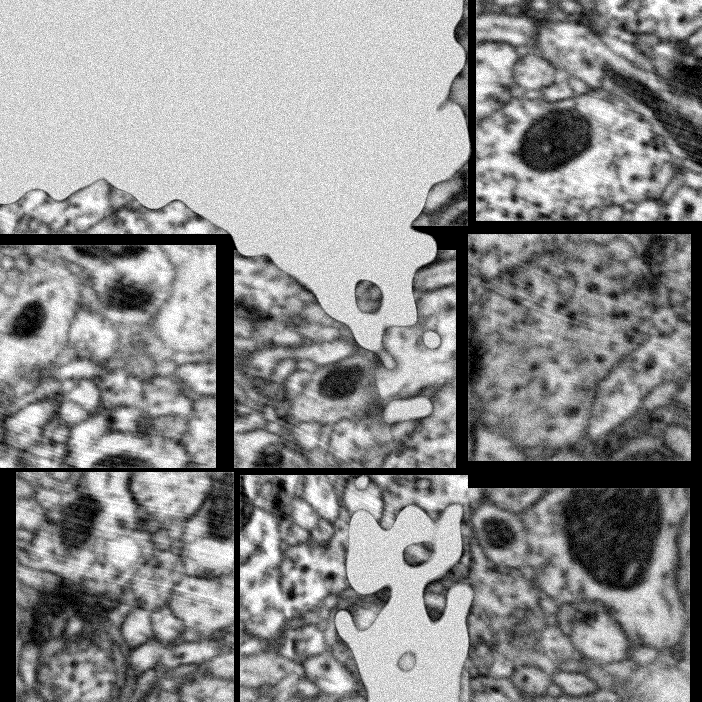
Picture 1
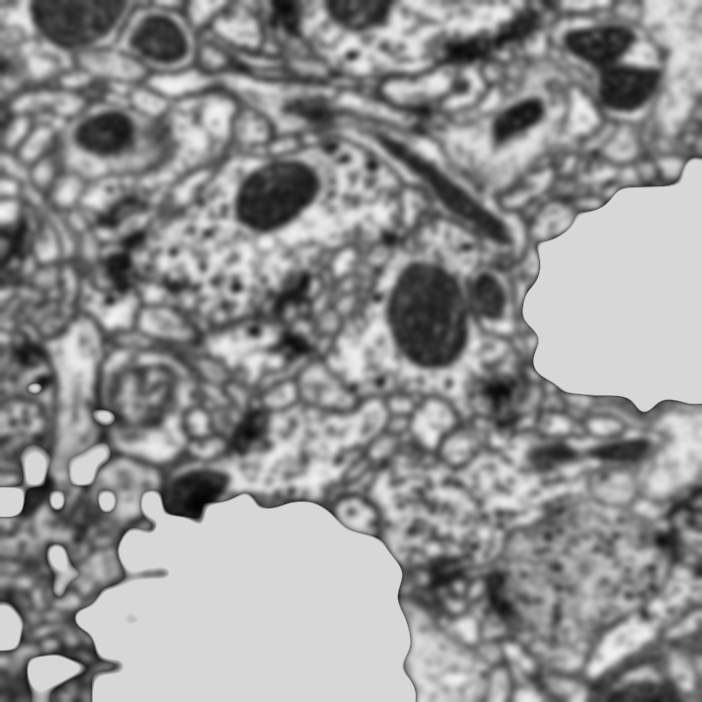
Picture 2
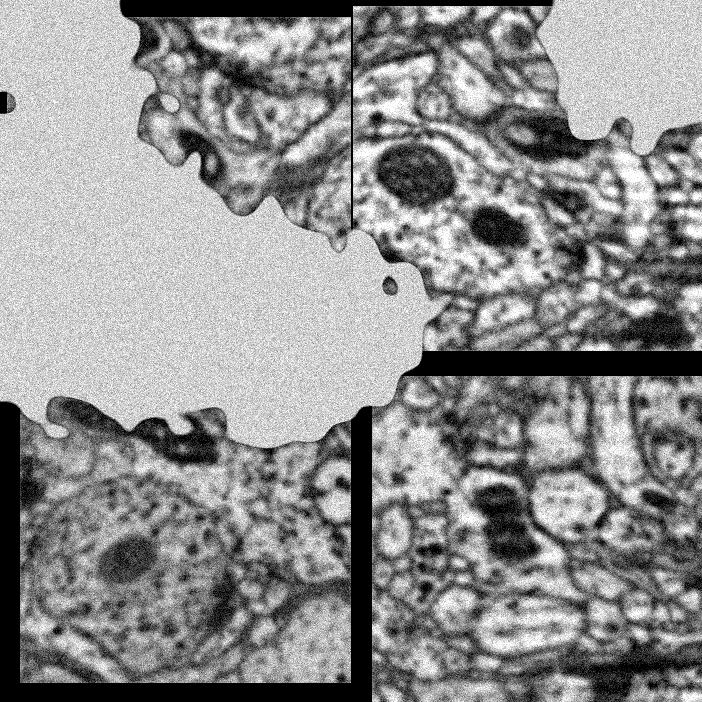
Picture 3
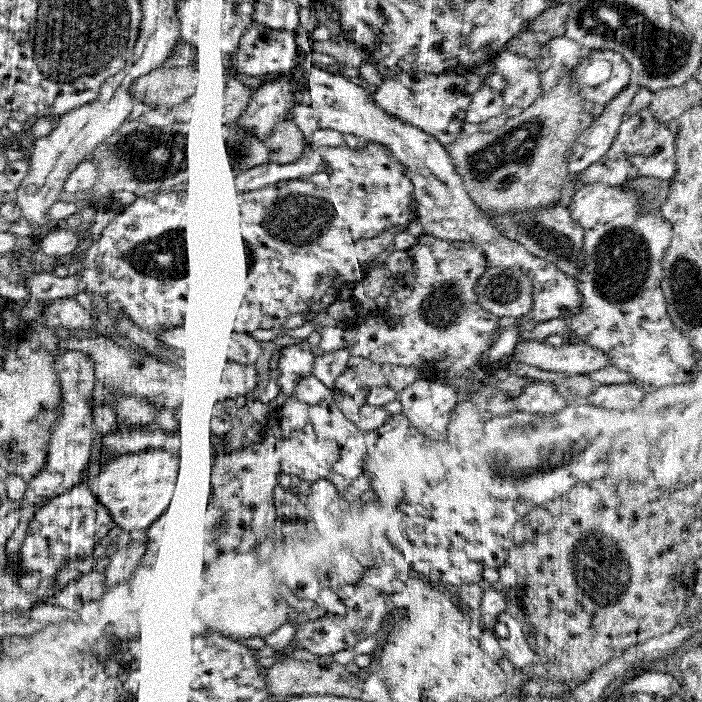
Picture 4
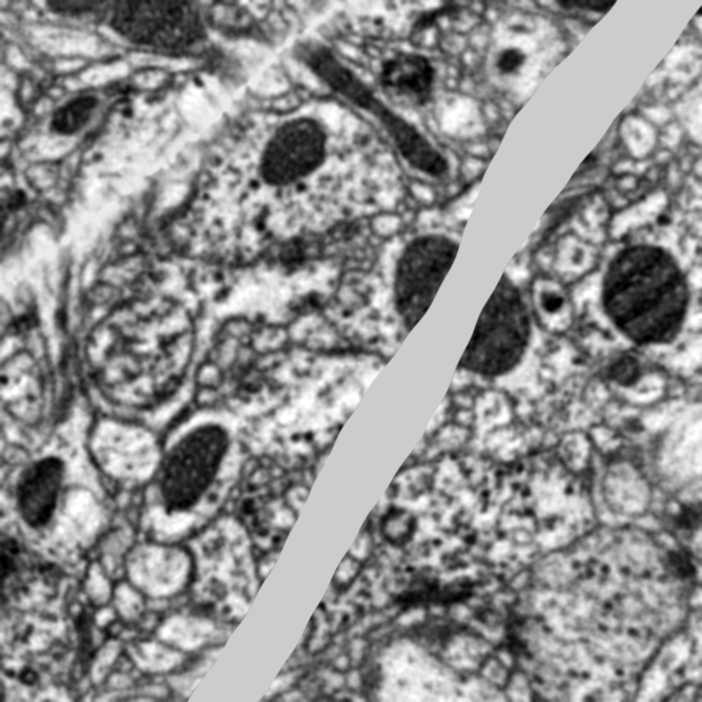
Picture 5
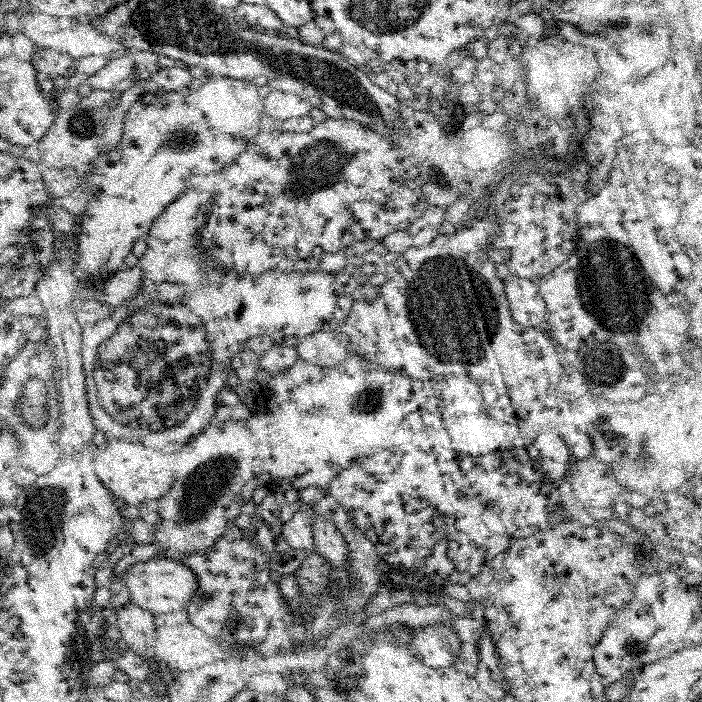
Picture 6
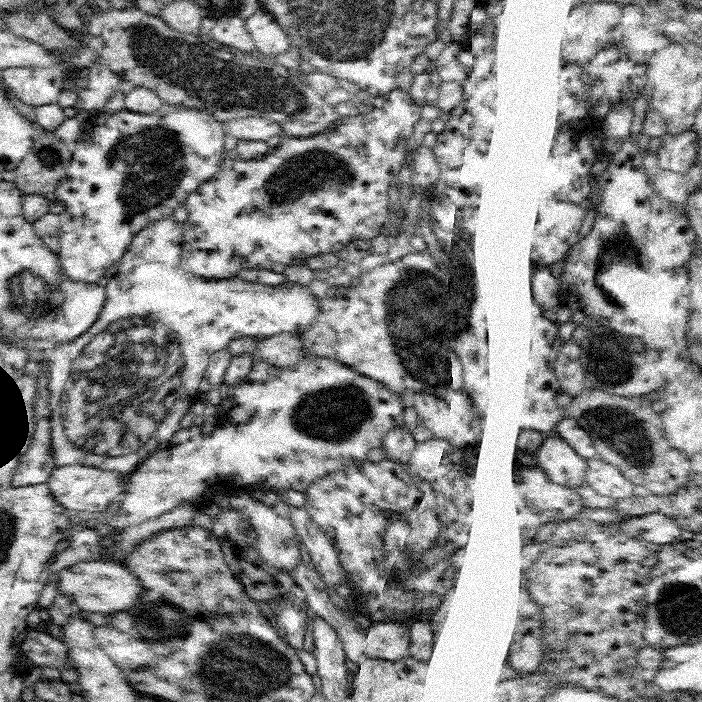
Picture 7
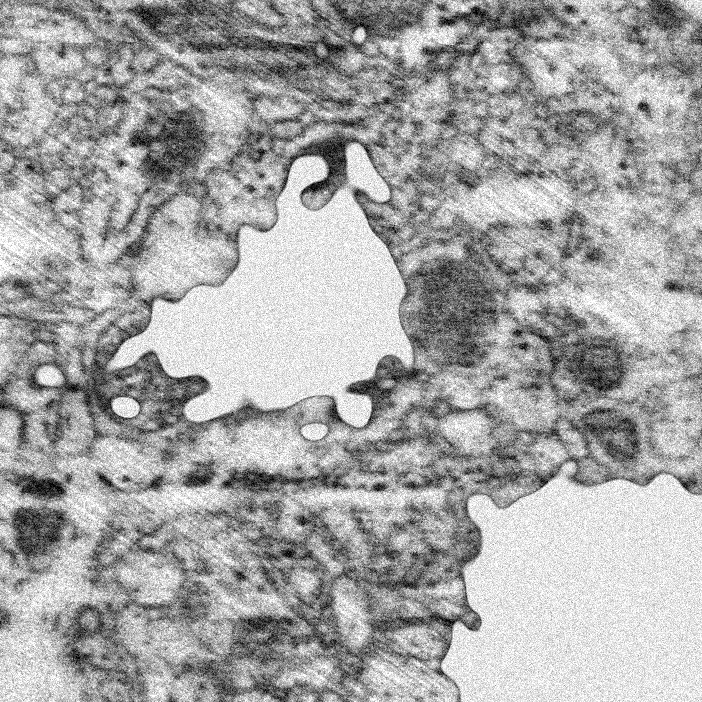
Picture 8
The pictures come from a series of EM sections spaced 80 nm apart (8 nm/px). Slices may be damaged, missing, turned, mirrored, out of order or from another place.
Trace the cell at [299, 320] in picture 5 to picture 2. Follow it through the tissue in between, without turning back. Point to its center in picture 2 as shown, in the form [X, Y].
[314, 384]

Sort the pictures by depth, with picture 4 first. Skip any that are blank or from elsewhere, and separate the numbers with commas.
4, 3, 2, 1, 5, 6, 8, 7

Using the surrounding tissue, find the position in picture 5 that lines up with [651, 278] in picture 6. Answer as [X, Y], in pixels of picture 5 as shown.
[683, 287]

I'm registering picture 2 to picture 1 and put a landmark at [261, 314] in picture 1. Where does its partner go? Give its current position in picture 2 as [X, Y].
[2, 50]

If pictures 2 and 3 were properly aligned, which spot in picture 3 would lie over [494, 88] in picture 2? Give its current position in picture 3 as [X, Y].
[215, 111]

